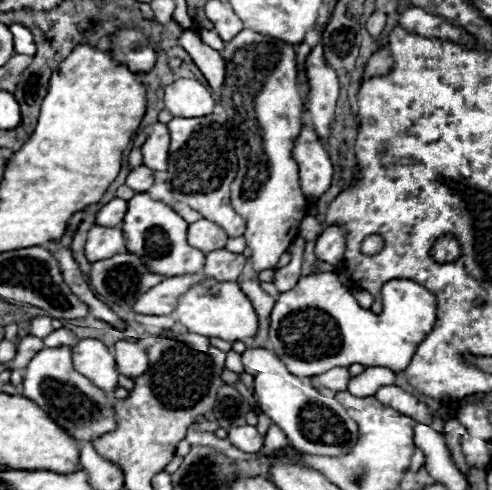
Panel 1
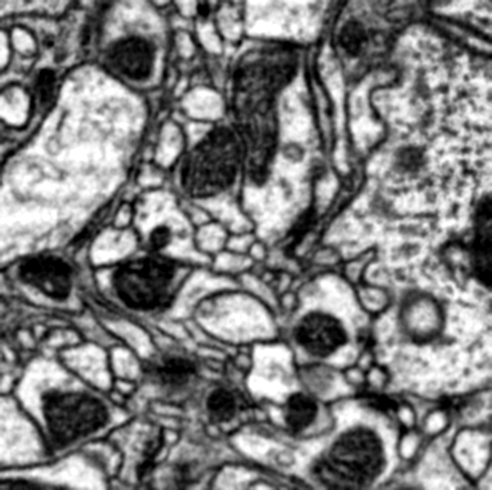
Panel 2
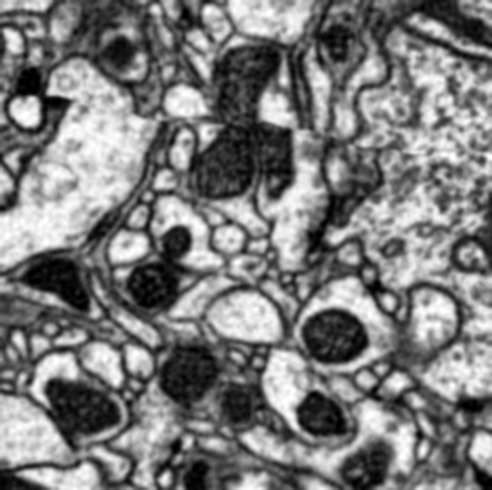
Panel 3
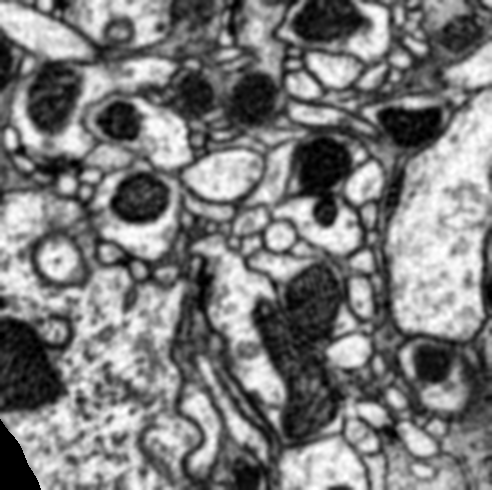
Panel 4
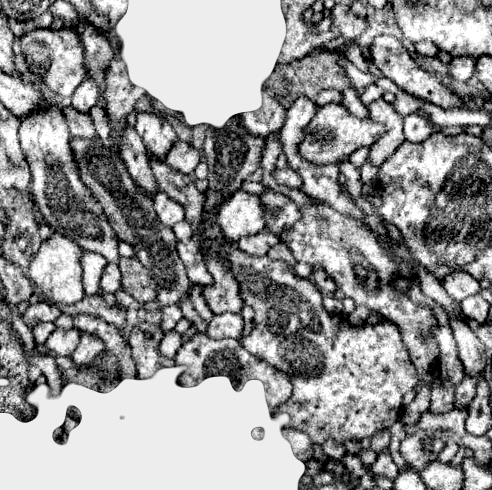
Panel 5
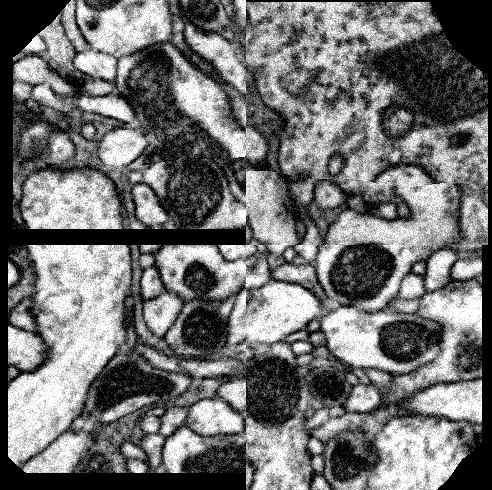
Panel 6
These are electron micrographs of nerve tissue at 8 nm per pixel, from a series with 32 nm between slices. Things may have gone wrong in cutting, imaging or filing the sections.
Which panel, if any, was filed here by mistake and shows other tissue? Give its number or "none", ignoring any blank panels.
5

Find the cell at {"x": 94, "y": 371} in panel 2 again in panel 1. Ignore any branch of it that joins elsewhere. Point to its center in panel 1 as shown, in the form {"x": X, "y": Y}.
{"x": 92, "y": 358}

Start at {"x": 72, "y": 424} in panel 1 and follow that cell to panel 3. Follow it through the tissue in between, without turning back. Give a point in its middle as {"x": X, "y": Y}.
{"x": 91, "y": 414}

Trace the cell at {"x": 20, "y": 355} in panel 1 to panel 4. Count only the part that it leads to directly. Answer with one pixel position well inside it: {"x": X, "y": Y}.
{"x": 398, "y": 57}

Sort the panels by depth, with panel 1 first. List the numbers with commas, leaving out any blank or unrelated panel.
1, 6, 3, 4, 2

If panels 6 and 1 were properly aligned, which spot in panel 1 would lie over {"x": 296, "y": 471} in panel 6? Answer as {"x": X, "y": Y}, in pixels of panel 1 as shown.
{"x": 151, "y": 454}

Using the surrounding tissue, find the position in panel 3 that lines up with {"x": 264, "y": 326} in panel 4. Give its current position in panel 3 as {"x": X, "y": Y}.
{"x": 282, "y": 166}

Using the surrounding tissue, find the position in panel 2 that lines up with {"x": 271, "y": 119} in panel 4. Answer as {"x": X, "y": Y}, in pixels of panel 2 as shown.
{"x": 166, "y": 346}

